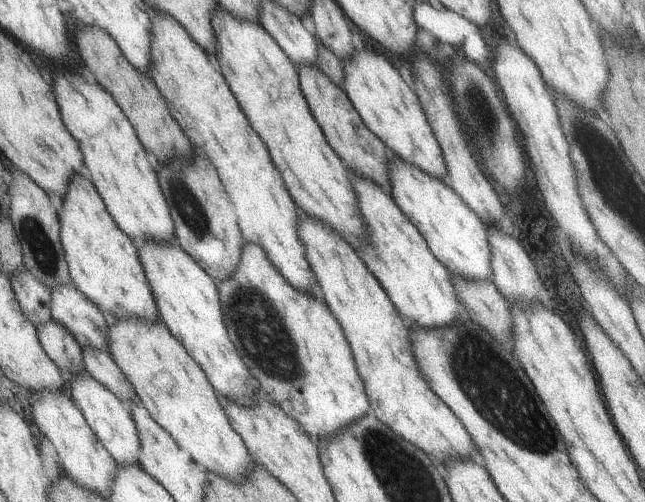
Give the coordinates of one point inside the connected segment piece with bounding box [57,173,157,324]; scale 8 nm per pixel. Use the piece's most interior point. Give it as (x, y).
(104, 265)

